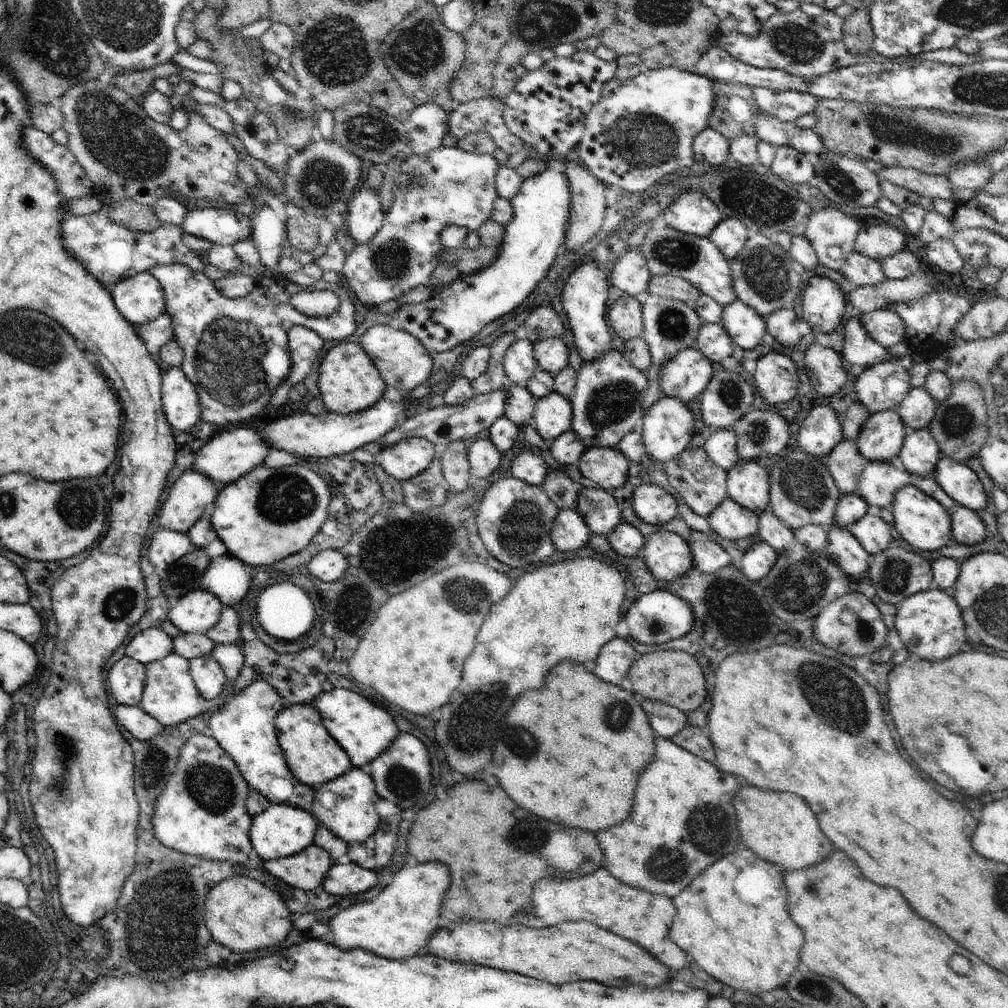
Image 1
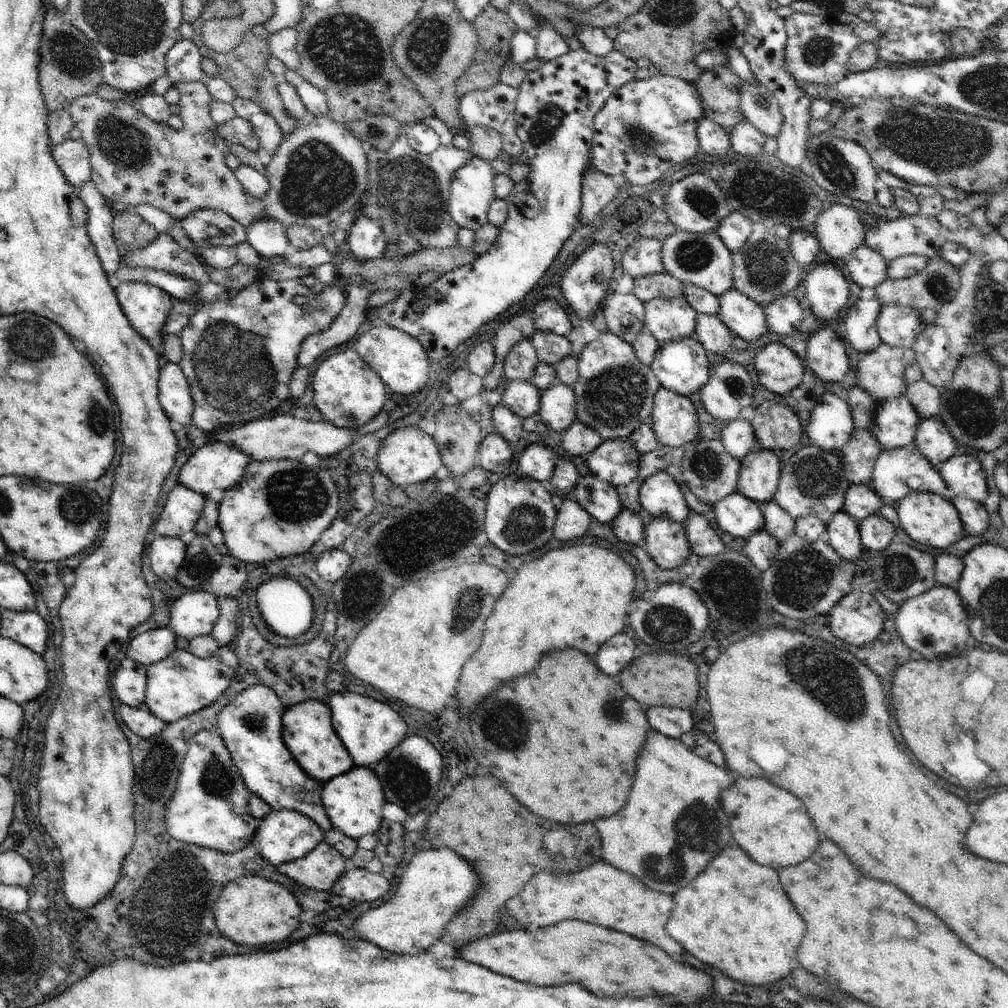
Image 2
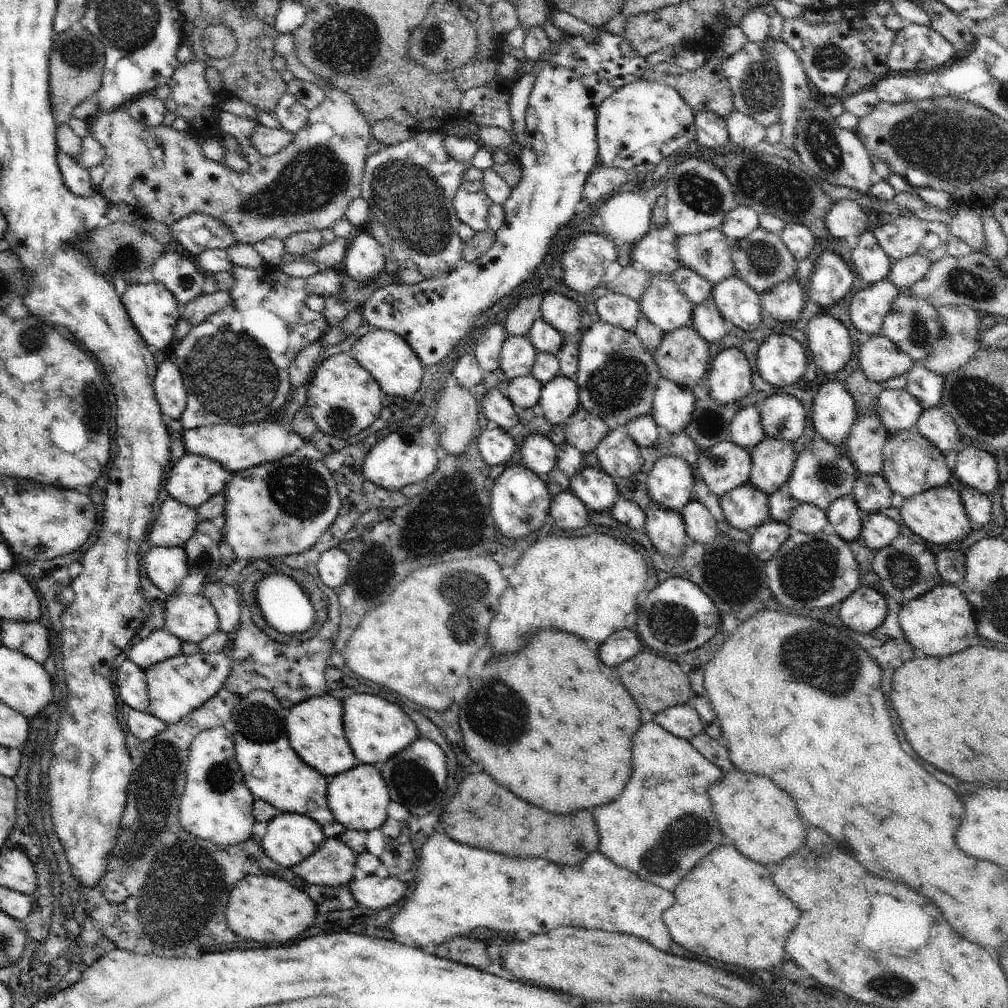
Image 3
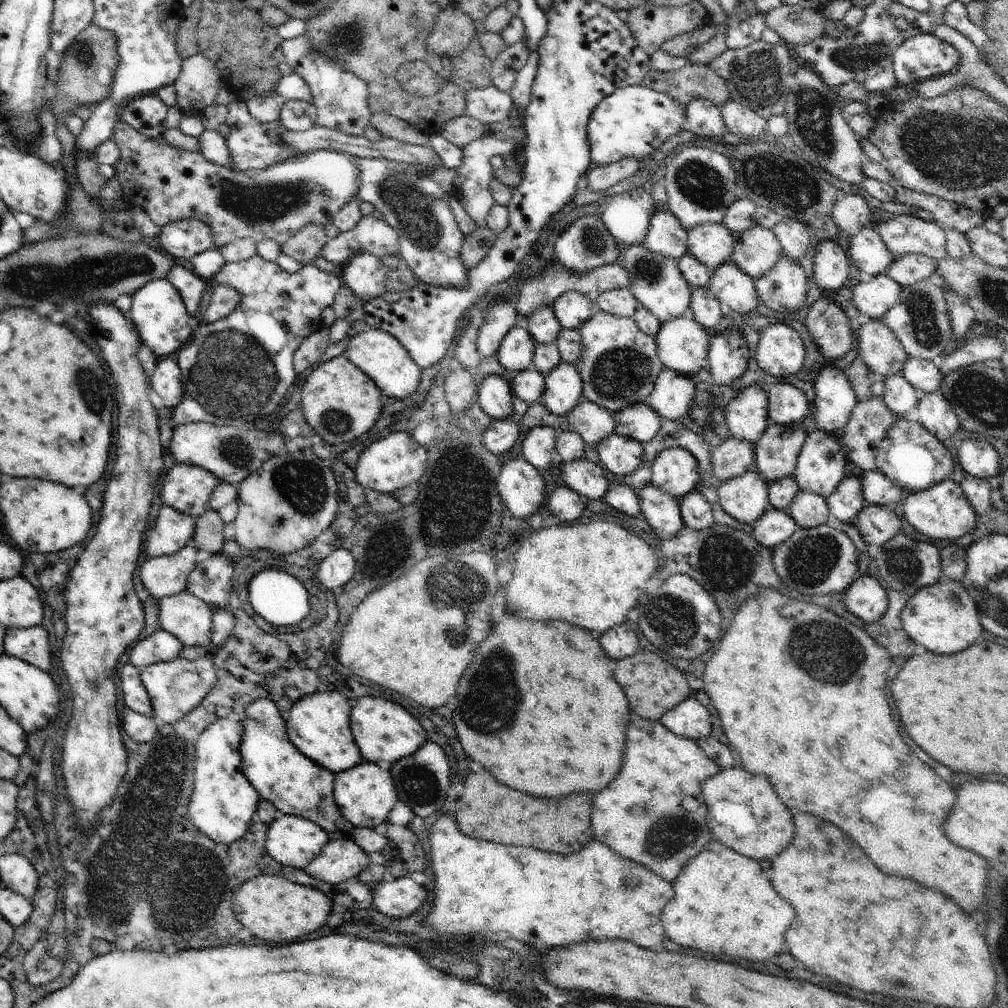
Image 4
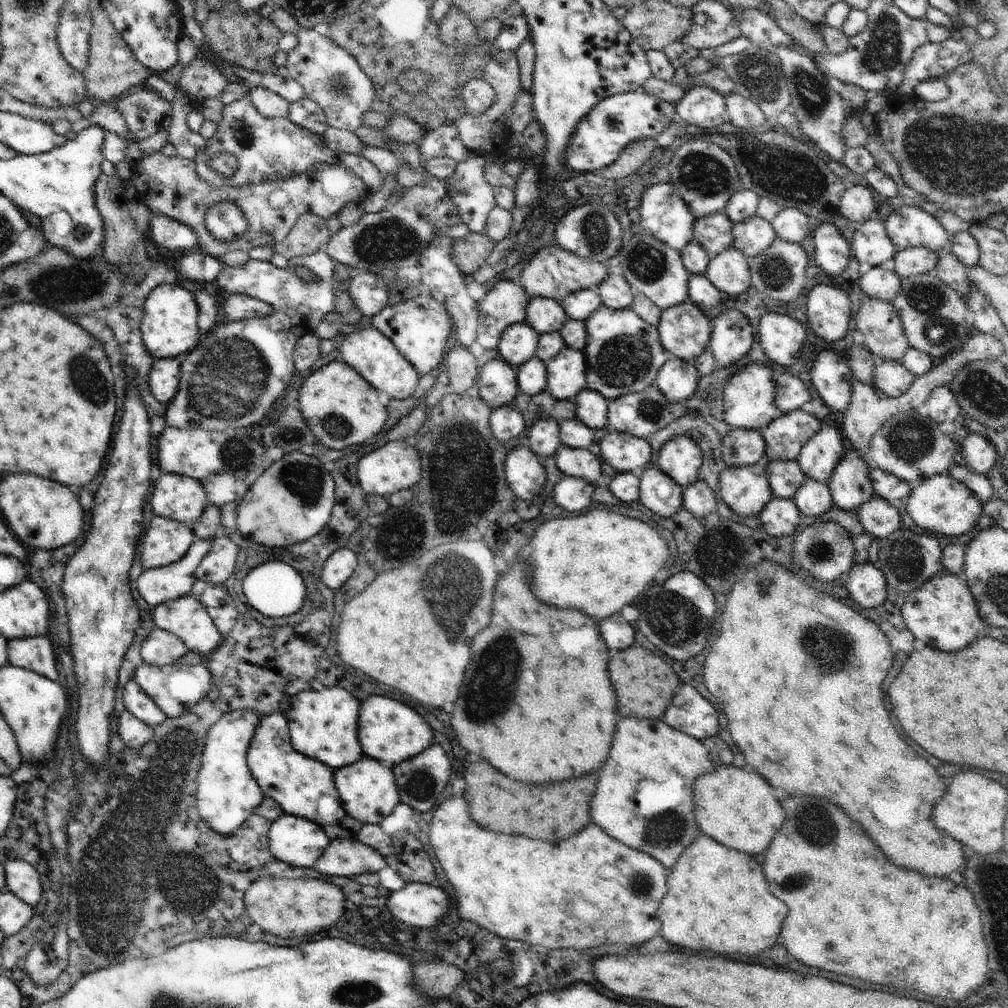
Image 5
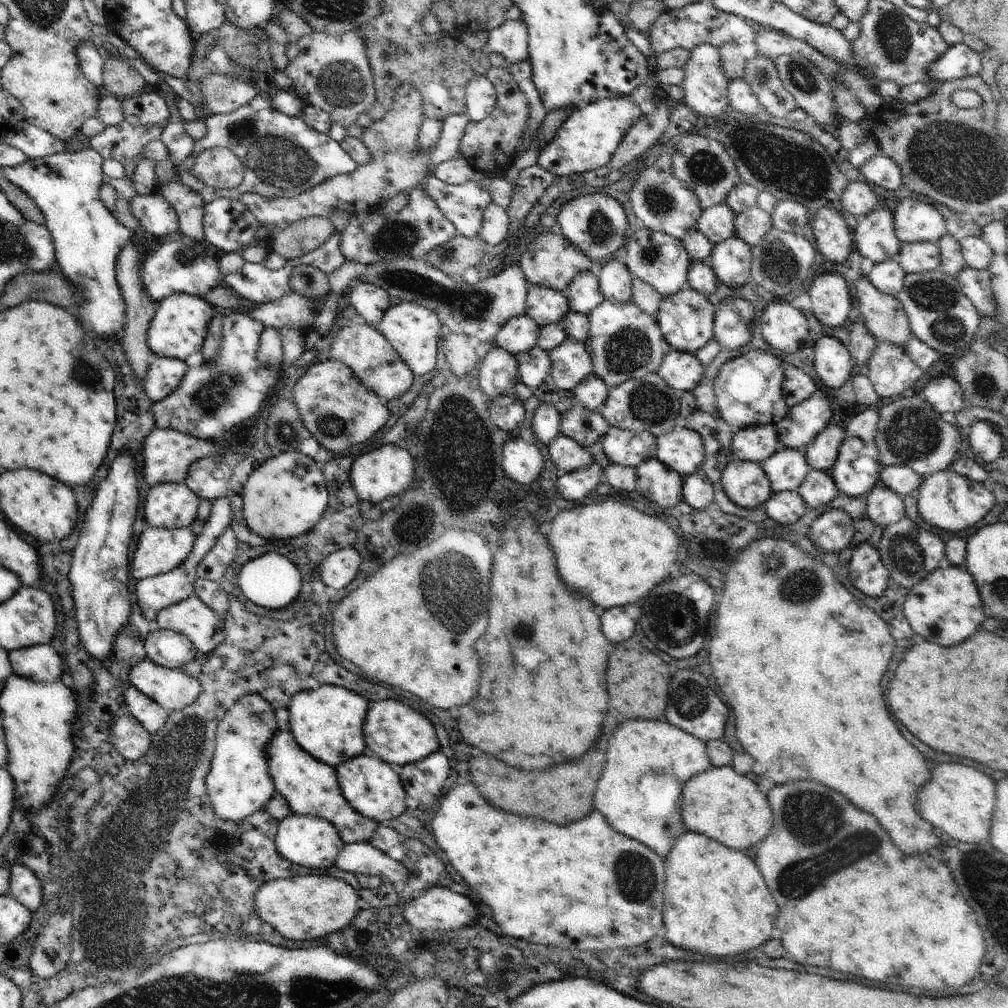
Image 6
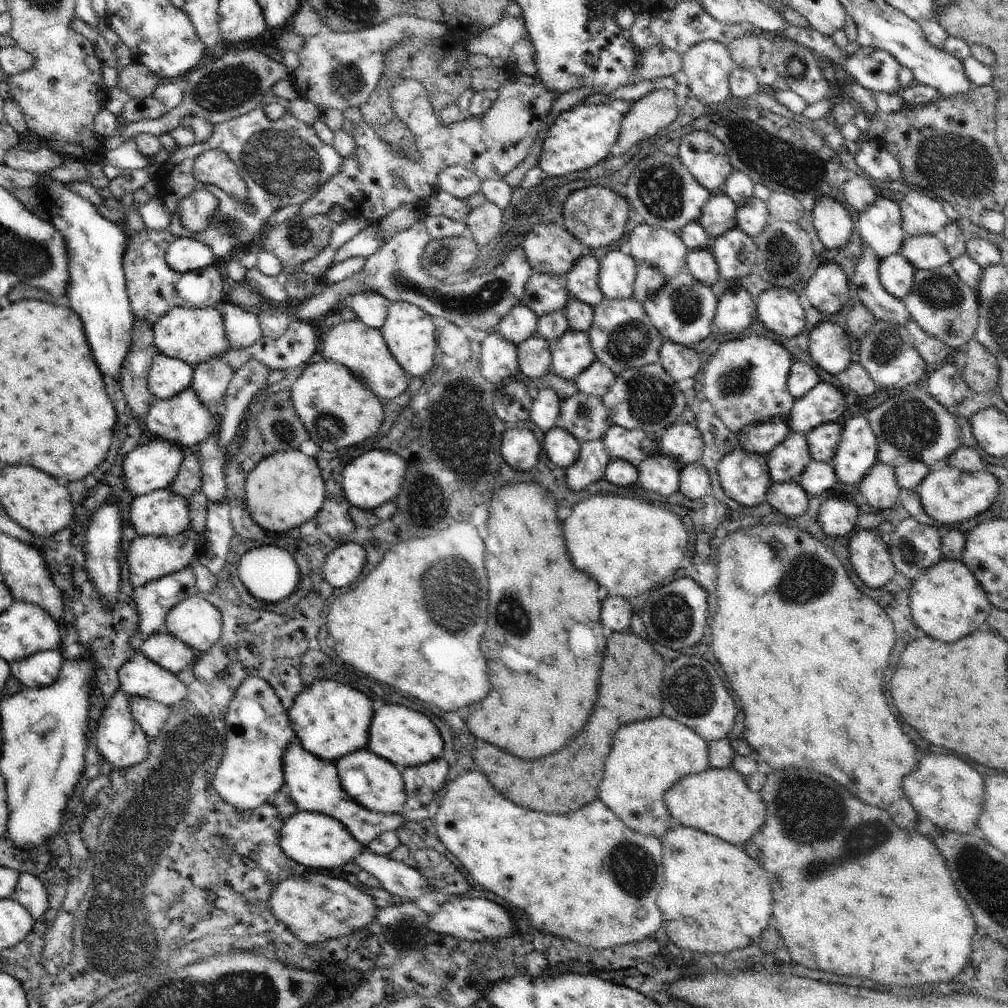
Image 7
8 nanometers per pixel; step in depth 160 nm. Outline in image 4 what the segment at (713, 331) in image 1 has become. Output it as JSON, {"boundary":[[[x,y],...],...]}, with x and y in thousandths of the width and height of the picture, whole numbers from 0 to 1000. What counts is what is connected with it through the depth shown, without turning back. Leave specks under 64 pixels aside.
{"boundary":[[[698,283],[686,287],[686,299],[683,306],[685,313],[688,314],[692,320],[698,325],[707,329],[708,323],[714,319],[716,315],[715,298]]]}

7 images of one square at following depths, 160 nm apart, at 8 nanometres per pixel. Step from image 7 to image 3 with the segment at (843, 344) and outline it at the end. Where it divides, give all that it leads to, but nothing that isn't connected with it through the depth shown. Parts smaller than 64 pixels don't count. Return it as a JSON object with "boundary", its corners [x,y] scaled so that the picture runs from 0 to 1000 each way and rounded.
{"boundary":[[[819,379],[807,397],[807,426],[826,441],[837,441],[851,414],[850,403],[838,379]]]}

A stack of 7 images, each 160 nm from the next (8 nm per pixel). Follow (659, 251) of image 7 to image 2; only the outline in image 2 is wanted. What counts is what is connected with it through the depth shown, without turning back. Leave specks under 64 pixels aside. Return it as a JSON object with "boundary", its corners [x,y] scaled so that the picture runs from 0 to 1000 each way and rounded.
{"boundary":[[[679,293],[640,301],[640,323],[657,343],[685,334],[693,313]]]}

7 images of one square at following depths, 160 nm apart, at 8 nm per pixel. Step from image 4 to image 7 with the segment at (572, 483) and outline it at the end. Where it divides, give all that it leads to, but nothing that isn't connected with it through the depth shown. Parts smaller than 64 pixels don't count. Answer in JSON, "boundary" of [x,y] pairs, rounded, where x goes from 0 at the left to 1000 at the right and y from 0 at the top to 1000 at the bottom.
{"boundary":[[[550,422],[541,429],[538,444],[547,458],[563,464],[573,454],[576,440],[560,424]]]}

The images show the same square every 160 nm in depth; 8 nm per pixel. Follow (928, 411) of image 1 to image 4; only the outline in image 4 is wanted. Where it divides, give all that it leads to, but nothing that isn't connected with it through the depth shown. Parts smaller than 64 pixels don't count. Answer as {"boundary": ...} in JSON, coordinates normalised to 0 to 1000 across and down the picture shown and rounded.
{"boundary":[[[903,354],[896,363],[894,370],[915,395],[918,391],[927,389],[935,381],[935,372],[926,358]]]}

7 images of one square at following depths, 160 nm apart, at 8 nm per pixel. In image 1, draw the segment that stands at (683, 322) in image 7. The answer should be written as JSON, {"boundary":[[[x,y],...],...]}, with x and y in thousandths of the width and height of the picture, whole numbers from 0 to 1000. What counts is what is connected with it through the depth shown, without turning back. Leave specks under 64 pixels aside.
{"boundary":[[[685,343],[655,364],[654,382],[658,391],[683,401],[694,394],[707,372],[704,356]]]}

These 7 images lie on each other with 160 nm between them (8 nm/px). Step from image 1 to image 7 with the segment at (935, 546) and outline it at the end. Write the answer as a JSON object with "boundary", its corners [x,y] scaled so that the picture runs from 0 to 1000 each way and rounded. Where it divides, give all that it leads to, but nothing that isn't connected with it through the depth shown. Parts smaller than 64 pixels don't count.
{"boundary":[[[936,459],[923,467],[912,480],[911,488],[917,506],[925,514],[938,522],[947,523],[978,508],[987,499],[992,481],[988,471],[976,464],[965,469]]]}

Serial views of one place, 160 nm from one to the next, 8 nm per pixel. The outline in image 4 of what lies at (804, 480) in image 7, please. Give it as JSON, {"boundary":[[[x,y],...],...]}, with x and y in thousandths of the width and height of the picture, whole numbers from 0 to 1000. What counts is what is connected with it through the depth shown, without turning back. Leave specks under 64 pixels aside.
{"boundary":[[[793,487],[783,500],[783,511],[796,525],[805,525],[819,520],[822,509],[820,495],[807,488]]]}

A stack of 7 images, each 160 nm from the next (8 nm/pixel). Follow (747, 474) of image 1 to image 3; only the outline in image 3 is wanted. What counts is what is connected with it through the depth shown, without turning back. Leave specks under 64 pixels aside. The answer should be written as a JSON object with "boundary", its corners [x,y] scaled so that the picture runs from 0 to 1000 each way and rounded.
{"boundary":[[[759,433],[745,446],[746,462],[742,478],[761,492],[765,491],[784,474],[792,451],[785,438]]]}

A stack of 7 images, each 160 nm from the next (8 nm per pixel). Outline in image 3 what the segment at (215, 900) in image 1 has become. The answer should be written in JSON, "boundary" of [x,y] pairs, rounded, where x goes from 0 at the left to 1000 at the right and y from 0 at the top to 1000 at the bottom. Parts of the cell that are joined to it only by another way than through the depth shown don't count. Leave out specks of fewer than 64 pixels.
{"boundary":[[[258,867],[243,869],[230,882],[224,911],[234,927],[258,937],[284,937],[312,917],[313,897],[307,887],[278,870]]]}

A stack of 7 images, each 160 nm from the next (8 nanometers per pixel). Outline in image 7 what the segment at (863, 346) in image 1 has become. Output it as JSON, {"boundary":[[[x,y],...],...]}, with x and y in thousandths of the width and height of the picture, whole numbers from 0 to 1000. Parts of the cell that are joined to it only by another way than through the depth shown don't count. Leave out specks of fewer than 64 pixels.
{"boundary":[[[887,251],[874,258],[872,262],[872,277],[875,284],[885,294],[896,299],[905,286],[906,276],[910,266],[905,264],[895,252]]]}

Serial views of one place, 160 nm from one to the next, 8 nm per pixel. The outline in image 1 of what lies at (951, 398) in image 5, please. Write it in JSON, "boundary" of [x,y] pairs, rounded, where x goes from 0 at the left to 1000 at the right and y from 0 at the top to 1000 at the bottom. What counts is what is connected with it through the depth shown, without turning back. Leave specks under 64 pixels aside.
{"boundary":[[[919,424],[899,432],[889,458],[901,468],[919,473],[925,471],[933,455],[933,441]]]}

